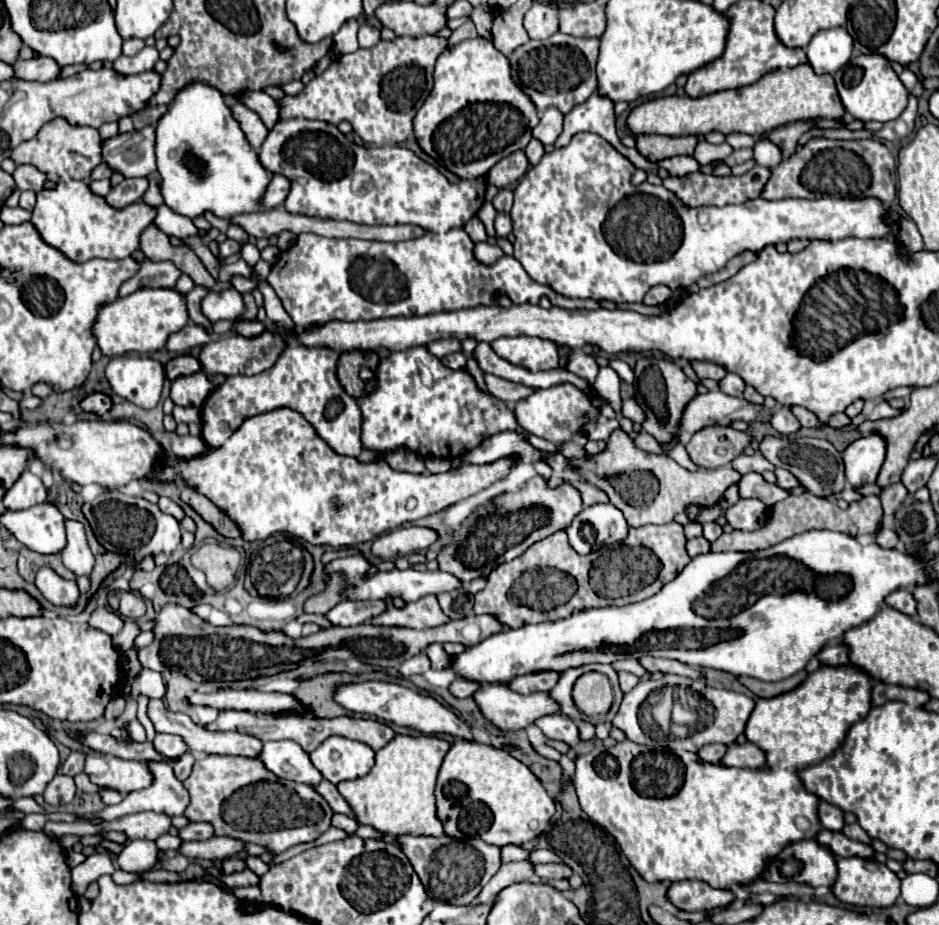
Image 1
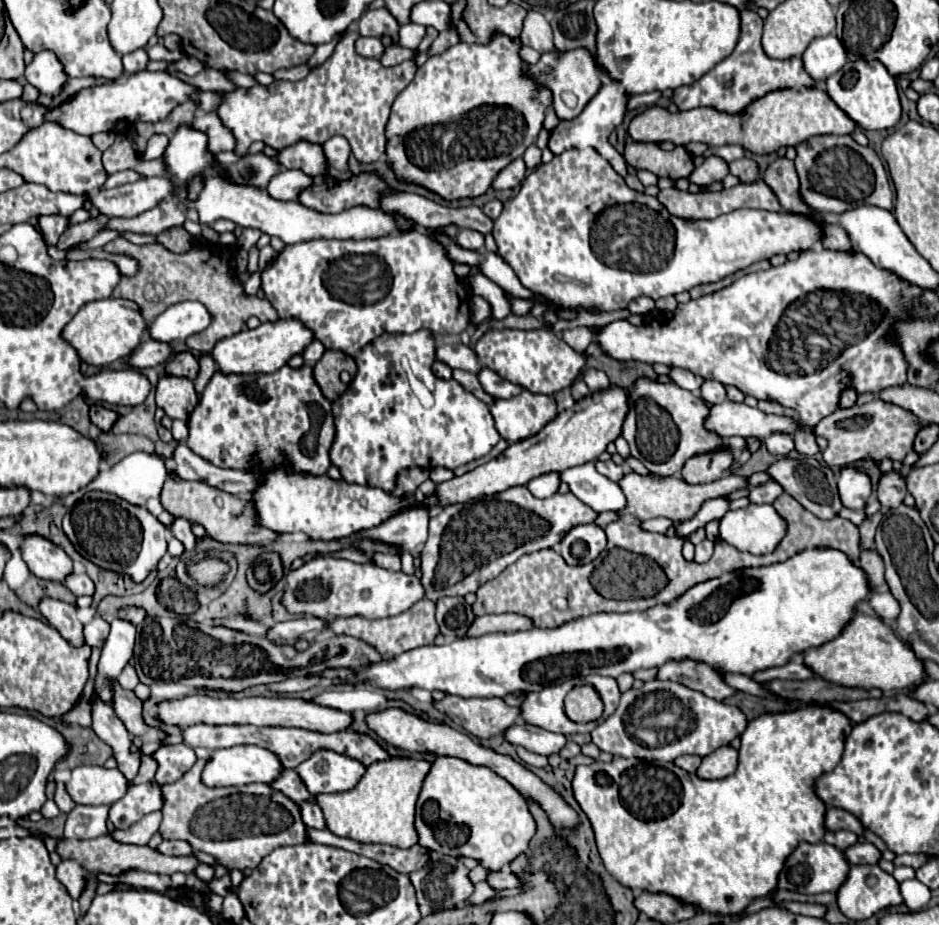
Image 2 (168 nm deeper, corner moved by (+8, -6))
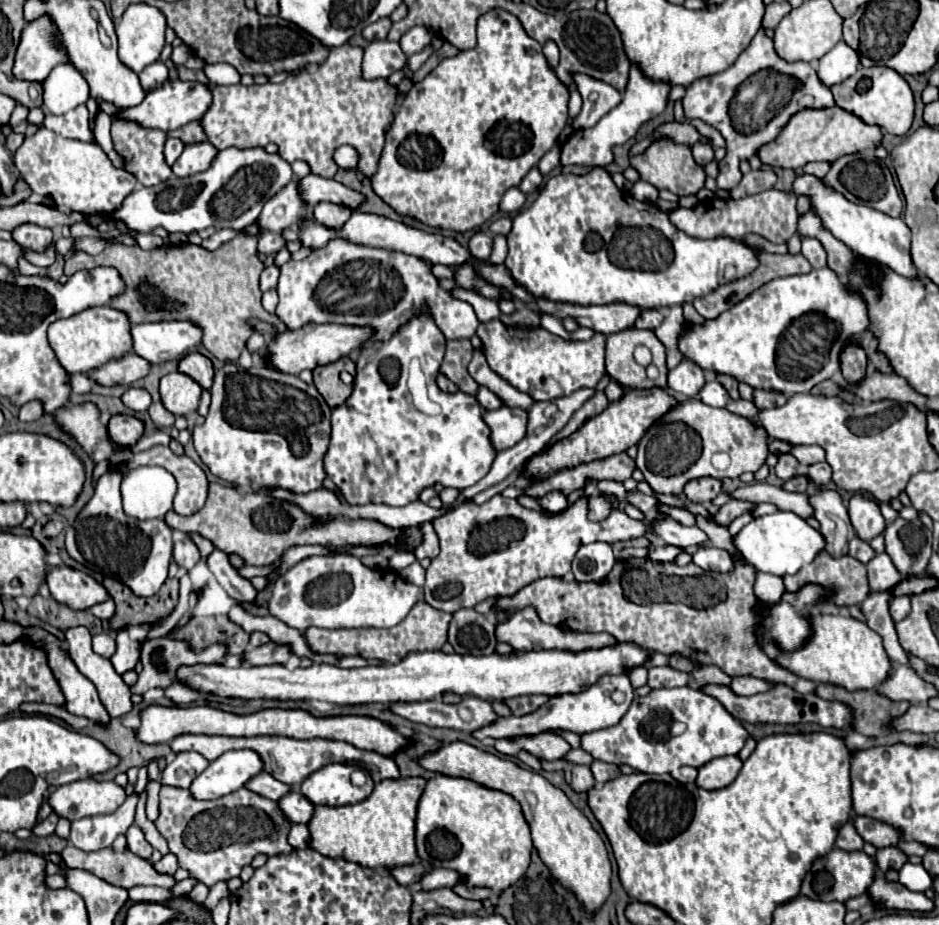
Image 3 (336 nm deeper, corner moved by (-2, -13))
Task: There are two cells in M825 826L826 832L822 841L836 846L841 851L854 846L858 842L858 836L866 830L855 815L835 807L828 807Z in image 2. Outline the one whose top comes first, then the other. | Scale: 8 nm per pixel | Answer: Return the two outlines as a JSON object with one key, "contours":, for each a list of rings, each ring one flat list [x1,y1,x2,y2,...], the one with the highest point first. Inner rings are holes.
{"contours":[[[828,807,825,818,826,831,850,830,851,832,862,835,866,828,858,818,843,810,842,808]],[[828,830,825,832,822,841,825,841,827,844,836,846,839,850,844,851,858,842,858,836,858,834,855,834,850,830]]]}

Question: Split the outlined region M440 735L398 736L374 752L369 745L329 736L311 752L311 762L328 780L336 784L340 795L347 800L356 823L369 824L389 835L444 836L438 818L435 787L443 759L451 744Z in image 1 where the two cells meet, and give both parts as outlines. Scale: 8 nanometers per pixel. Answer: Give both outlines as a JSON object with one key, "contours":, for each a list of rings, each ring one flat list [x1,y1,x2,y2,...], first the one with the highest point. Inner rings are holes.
{"contours":[[[440,735,398,736,376,752,376,762,368,774,337,784,347,800,356,823,369,824,389,835,444,836,438,818,435,787,443,759,451,744]],[[329,736,310,754,311,762,317,770,333,784,345,780,355,780,368,774,376,762,376,753,369,745,343,738]]]}

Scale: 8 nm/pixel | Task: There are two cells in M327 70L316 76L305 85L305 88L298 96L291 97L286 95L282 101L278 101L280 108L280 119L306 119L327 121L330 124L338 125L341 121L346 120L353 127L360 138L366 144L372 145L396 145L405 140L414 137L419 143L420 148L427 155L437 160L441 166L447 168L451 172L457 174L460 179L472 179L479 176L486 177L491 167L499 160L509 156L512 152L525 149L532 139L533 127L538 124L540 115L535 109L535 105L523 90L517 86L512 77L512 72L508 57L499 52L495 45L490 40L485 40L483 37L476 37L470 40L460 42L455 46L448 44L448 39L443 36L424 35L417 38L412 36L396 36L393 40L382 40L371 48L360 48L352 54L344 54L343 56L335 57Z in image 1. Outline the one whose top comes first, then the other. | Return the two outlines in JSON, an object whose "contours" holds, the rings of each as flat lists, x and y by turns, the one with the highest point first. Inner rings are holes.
{"contours":[[[424,35,418,36,417,38,412,36,396,36,393,40,382,40,375,44,375,46,371,48,360,48,357,52,352,52,352,54,344,54,343,56,335,57,329,65,327,70,324,70,322,74,316,76,305,85,305,88,298,96,291,97,290,95,286,95,282,101,278,101,279,108,280,108,280,119,306,119,306,120,319,120,319,121,327,121,330,124,338,125,341,121,346,120,348,123,351,124,353,127,353,131,355,131,360,138,366,144,372,145,396,145,402,143,405,140,411,139,414,137,414,126,413,120,416,116,416,112,419,110,419,107,422,106,424,103,424,99,426,99,432,85,432,78,434,73,434,68,436,61,438,60,439,56,447,50,449,47,448,39,444,38,443,36,436,36,436,35]],[[476,37,447,47,439,56,431,89,413,120,414,138,429,157,457,174,460,179,486,177,490,168,499,160,512,152,525,149,532,139,533,127,539,120,535,105,513,80,508,57,499,52,492,41]]]}

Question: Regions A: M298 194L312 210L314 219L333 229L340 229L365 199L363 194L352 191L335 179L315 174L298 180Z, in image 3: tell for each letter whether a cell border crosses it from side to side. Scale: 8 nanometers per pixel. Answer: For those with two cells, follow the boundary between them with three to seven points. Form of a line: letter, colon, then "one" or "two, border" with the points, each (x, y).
A: two, border (311, 209), (321, 201), (330, 201), (344, 204), (352, 210)

